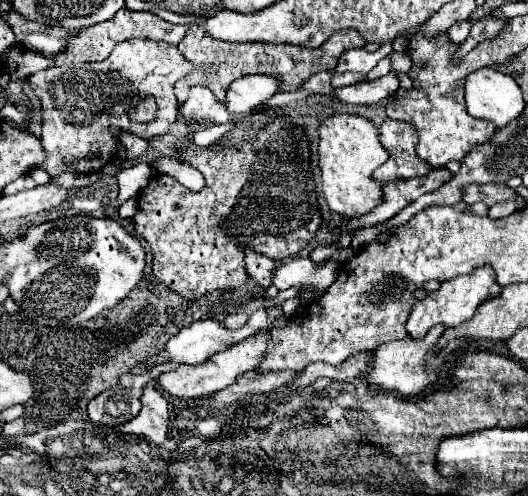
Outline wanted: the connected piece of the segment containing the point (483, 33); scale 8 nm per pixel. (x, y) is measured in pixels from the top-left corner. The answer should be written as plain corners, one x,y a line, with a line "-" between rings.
485,16
483,20
477,20
477,22
473,24
473,32
471,32
469,38
461,44
457,56
463,56
463,52
471,52
473,46
477,46
477,42
483,42
483,40
495,36
503,26
505,26
505,20
493,20
493,18
489,18
489,16

